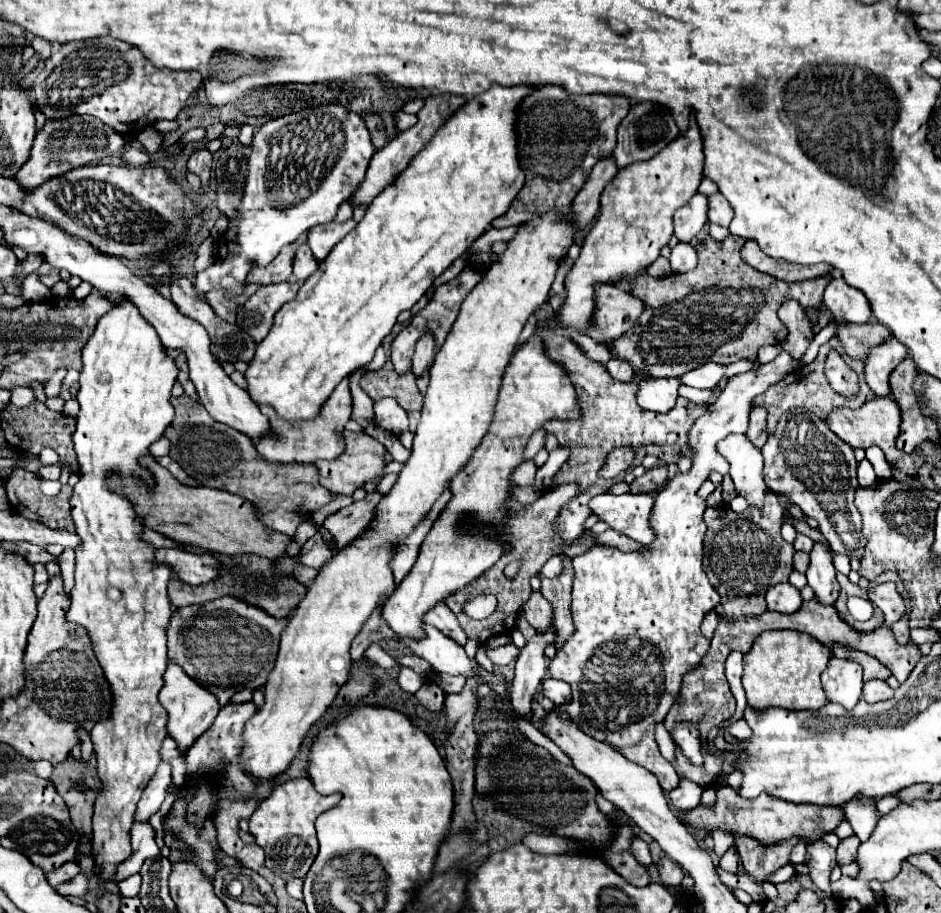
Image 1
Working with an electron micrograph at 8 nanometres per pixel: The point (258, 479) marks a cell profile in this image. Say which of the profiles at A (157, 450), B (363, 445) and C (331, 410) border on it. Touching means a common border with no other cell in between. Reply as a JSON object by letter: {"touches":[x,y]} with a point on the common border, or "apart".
{"A":{"touches":[170,443]},"B":{"touches":[320,481]},"C":{"touches":[277,462]}}

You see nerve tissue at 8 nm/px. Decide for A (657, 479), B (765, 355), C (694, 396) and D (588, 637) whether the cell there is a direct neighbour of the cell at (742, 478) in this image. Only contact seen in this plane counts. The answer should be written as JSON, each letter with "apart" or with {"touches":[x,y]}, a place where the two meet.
{"A":"apart","B":"apart","C":"apart","D":{"touches":[721,454]}}

